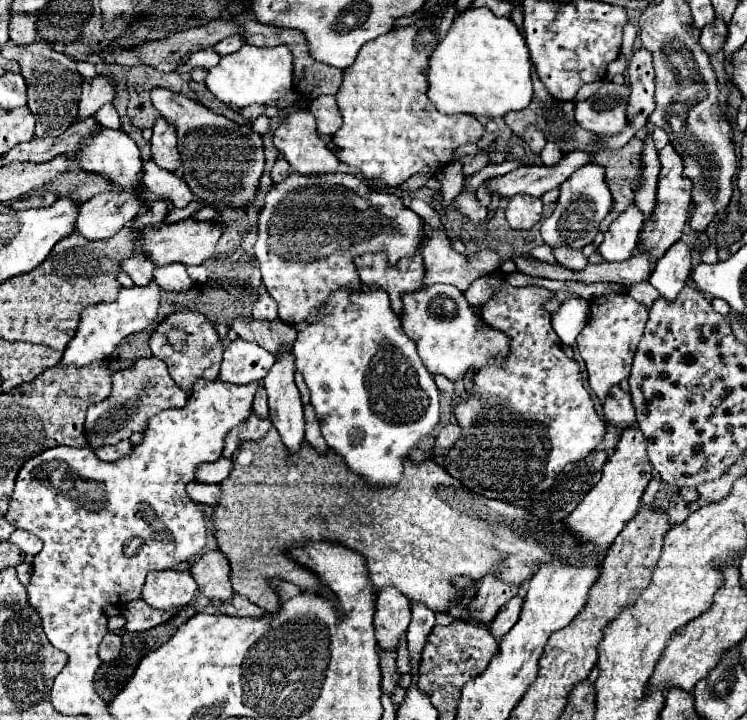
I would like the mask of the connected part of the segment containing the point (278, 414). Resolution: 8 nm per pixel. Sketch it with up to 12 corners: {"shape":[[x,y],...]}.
{"shape":[[292,353],[262,379],[270,421],[290,453],[304,443],[304,415]]}

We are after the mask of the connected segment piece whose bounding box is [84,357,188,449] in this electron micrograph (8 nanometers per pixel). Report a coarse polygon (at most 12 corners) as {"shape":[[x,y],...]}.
{"shape":[[158,357],[112,375],[112,393],[88,407],[88,447],[144,431],[186,405]]}

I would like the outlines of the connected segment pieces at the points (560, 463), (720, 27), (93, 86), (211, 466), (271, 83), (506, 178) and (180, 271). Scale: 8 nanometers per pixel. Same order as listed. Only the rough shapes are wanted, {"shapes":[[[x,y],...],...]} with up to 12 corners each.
{"shapes":[[[554,291],[480,309],[508,359],[474,375],[444,463],[526,507],[606,423],[566,357]],[[714,19],[700,33],[702,51],[716,55],[728,35],[724,21]],[[112,77],[82,83],[78,119],[114,99]],[[232,459],[202,463],[196,469],[200,483],[220,483],[234,467]],[[244,45],[204,83],[234,109],[292,91],[292,53]],[[572,151],[556,167],[522,165],[488,179],[498,197],[540,197],[586,165],[586,151]],[[186,265],[156,267],[154,281],[168,293],[194,285]]]}

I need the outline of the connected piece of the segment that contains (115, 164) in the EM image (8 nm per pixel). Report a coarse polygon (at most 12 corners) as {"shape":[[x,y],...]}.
{"shape":[[102,129],[84,141],[76,161],[104,175],[116,191],[142,193],[136,143]]}

